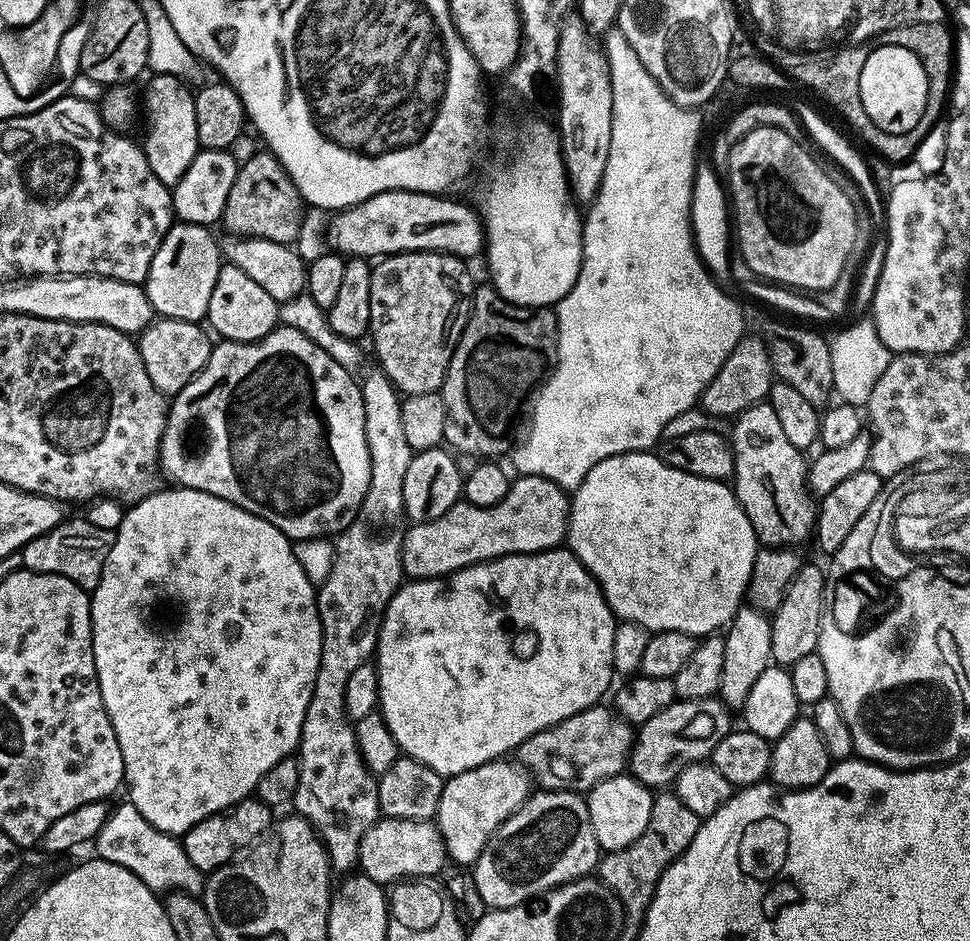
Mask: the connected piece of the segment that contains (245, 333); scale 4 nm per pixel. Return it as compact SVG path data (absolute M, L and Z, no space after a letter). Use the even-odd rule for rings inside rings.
M225 263L218 274L218 282L214 282L214 294L210 294L207 323L212 323L211 331L217 332L224 340L261 340L269 336L280 324L280 304L250 278L250 274L242 274L238 266Z

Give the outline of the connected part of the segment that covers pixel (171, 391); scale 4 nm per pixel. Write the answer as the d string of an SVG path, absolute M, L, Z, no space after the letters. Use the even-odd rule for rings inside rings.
M156 318L139 333L142 366L146 366L150 382L154 382L154 386L158 386L158 390L164 393L165 397L175 396L182 390L182 386L186 386L186 382L190 382L200 373L202 366L206 366L214 344L213 341L208 341L209 333L204 333L200 327L197 322Z

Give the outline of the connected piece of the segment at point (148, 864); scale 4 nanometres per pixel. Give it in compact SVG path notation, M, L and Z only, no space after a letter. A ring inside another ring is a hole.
M129 800L111 809L102 830L96 836L97 857L130 870L147 888L155 892L181 891L199 895L204 889L205 875L186 857L183 843L151 826Z

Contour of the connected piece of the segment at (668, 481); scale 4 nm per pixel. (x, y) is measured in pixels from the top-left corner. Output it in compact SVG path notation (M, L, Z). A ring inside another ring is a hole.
M652 450L623 452L617 456L611 456L598 462L598 466L594 466L594 470L590 470L586 478L582 478L582 486L575 488L570 496L566 544L570 551L583 562L589 574L600 584L606 602L617 621L629 620L648 629L652 634L681 632L697 638L713 635L717 630L732 623L736 611L745 603L750 574L754 570L754 558L758 551L754 526L750 526L750 518L746 518L735 491L725 481L686 474L686 470L674 470L674 466L666 466L666 462L662 462L659 455Z

